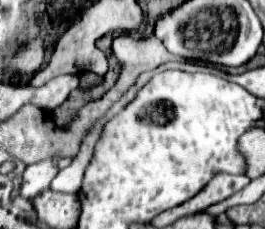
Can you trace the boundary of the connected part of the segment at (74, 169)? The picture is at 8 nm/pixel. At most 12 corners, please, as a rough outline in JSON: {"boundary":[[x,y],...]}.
{"boundary":[[96,126],[82,138],[72,164],[56,174],[52,190],[78,192],[100,136]]}

